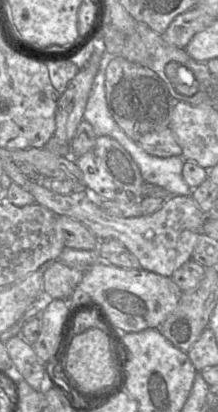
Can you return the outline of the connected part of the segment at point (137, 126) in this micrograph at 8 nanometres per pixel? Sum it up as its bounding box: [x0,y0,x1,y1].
[105,56,180,141]

